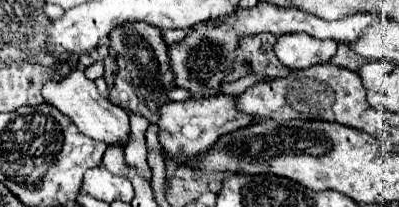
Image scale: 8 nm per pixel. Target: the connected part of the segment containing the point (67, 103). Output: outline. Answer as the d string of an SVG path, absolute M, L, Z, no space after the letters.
M73 71L71 75L63 77L61 81L47 81L43 85L43 97L47 103L55 105L61 113L65 113L67 117L71 117L71 121L91 139L97 141L105 141L107 145L115 145L115 143L125 143L127 135L129 135L129 121L127 121L127 113L119 107L113 105L109 99L105 99L99 91L95 81L87 79L81 71Z

